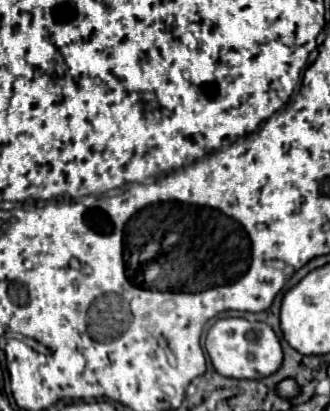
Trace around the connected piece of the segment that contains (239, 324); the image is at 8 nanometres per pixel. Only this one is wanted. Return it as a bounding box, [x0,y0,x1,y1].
[206,318,282,380]

